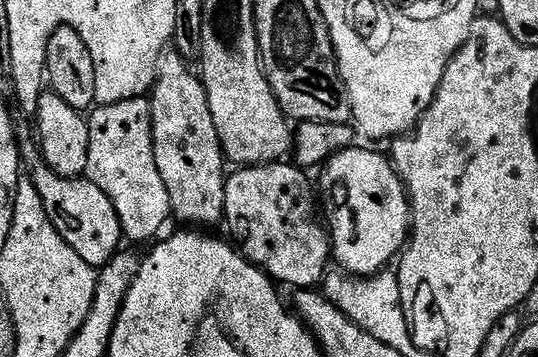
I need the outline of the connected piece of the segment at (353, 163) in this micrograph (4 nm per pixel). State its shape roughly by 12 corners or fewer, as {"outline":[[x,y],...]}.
{"outline":[[353,145],[318,191],[339,270],[385,270],[410,234],[387,154]]}

